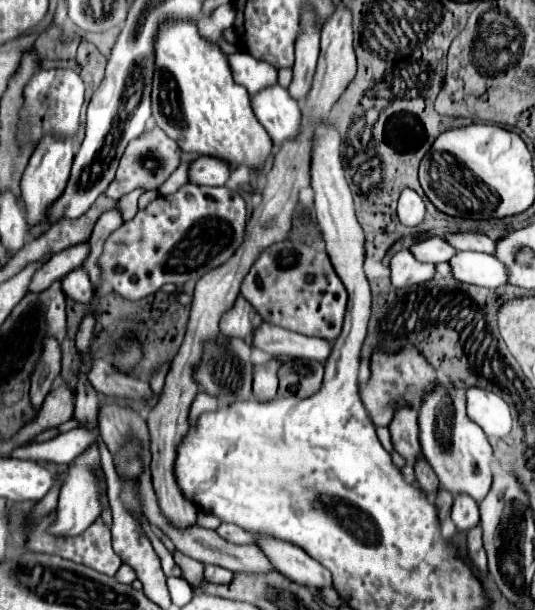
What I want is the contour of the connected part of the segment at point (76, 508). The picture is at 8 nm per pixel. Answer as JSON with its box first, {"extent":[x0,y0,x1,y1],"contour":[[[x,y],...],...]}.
{"extent":[52,445,106,535],"contour":[[[90,445],[84,453],[80,453],[68,469],[68,475],[64,479],[60,501],[58,501],[58,519],[52,525],[52,533],[56,535],[80,535],[94,523],[94,519],[100,515],[102,509],[102,491],[106,491],[106,477],[100,463],[100,449],[98,445]]]}

